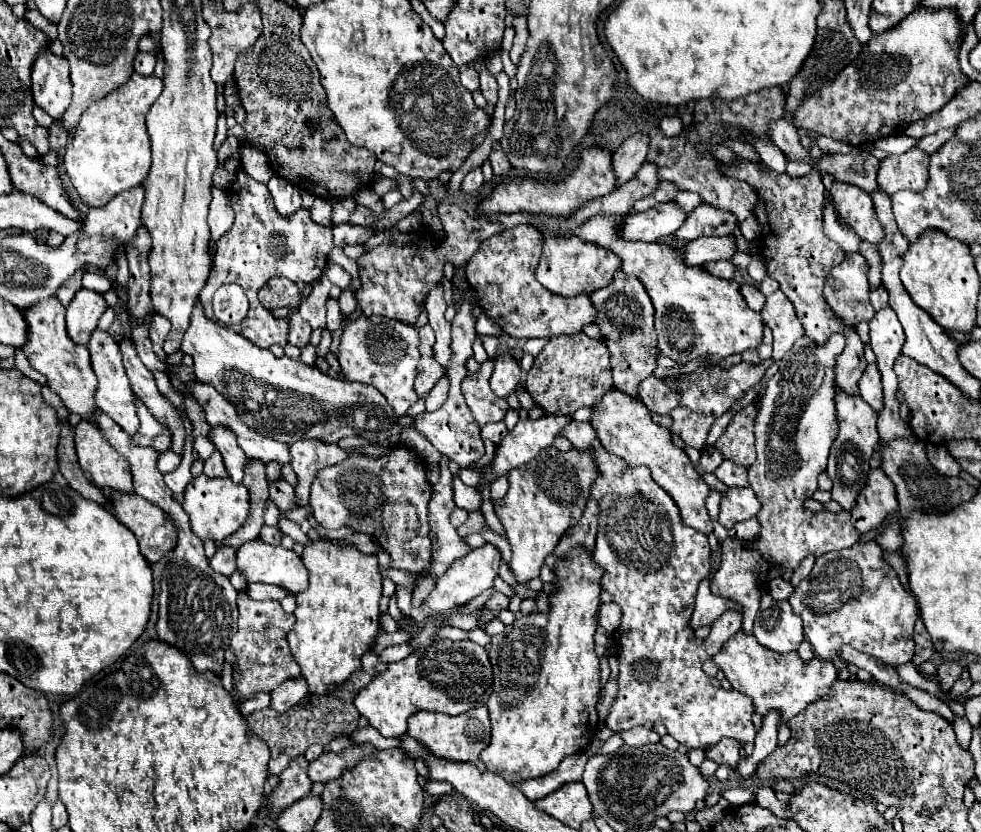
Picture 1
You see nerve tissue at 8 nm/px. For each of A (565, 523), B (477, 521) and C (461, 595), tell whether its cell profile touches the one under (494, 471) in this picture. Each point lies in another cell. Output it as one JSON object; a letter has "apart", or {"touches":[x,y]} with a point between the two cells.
{"A":{"touches":[530,460]},"B":"apart","C":"apart"}

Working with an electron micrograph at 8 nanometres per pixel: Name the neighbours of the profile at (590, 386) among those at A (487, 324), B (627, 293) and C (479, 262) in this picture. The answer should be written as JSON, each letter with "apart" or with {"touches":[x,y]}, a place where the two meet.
{"A":"apart","B":{"touches":[610,361]},"C":{"touches":[565,334]}}

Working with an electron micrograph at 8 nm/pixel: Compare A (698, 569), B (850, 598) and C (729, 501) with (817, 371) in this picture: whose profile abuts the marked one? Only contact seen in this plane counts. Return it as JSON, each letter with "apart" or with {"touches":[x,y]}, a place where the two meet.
{"A":{"touches":[742,620]},"B":{"touches":[837,550]},"C":{"touches":[757,499]}}

